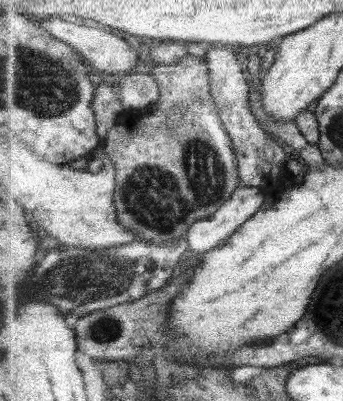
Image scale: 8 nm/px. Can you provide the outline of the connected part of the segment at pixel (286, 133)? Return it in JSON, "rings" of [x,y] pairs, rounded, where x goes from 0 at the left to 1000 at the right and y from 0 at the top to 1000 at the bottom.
{"rings":[[[732,140],[723,187],[735,190],[729,207],[732,264],[735,277],[752,294],[752,302],[810,349],[822,352],[845,372],[866,377],[889,374],[901,364],[901,347],[883,334],[866,307],[834,307],[831,302],[805,302],[787,279],[776,272],[767,249],[770,195],[781,180],[767,180],[767,150],[761,140]]]}

